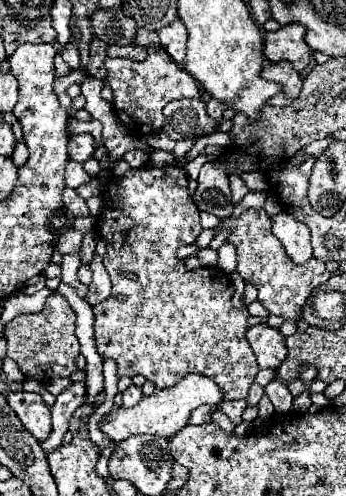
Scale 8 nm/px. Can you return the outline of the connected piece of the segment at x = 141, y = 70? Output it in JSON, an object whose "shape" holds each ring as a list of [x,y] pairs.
{"shape":[[[148,47],[148,57],[142,63],[136,63],[130,59],[106,57],[104,65],[108,69],[108,79],[104,83],[110,85],[114,91],[116,115],[120,117],[120,123],[134,137],[148,135],[148,133],[158,131],[162,127],[162,121],[164,121],[162,109],[166,103],[170,103],[174,99],[200,97],[202,95],[196,81],[186,71],[178,69],[178,65],[170,59],[170,55],[158,47]]]}

